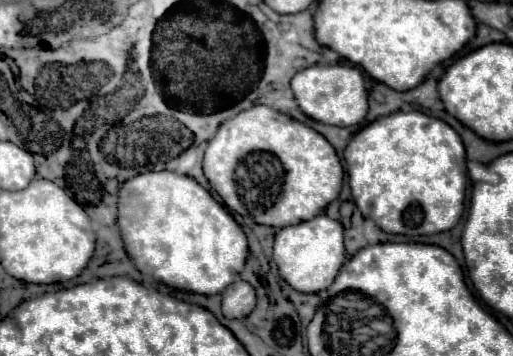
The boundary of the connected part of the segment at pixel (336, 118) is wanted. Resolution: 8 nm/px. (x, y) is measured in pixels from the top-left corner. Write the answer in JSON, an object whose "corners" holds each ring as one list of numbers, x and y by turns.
{"corners":[[315,64,297,72,291,80,291,90,299,108,313,120,331,126,353,126,359,124,367,114,367,90,363,76,355,66,346,64]]}

